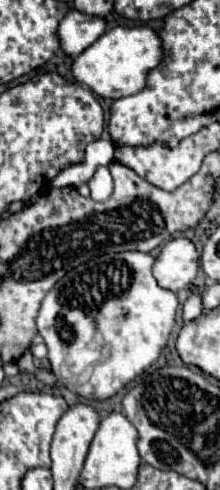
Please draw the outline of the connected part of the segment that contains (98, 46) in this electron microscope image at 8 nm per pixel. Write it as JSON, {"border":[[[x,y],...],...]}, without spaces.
{"border":[[[147,26],[133,28],[111,28],[103,36],[99,36],[89,48],[85,48],[71,66],[71,74],[75,82],[87,86],[93,94],[101,98],[125,98],[141,88],[145,88],[145,76],[149,70],[157,66],[161,58],[161,42],[157,40],[157,32]]]}

